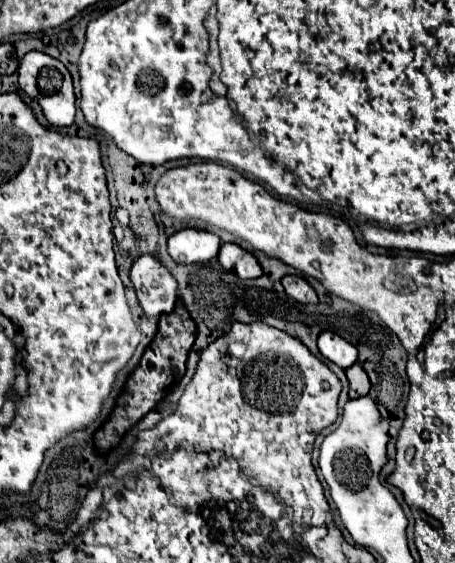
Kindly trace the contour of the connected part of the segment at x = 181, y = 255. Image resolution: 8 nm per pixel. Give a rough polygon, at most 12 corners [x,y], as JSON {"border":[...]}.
{"border":[[183,228],[169,236],[169,254],[179,264],[217,256],[219,236]]}

